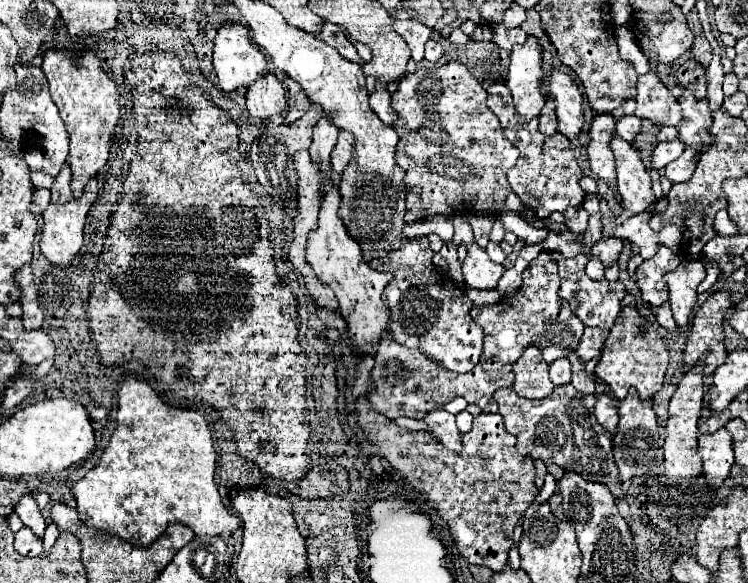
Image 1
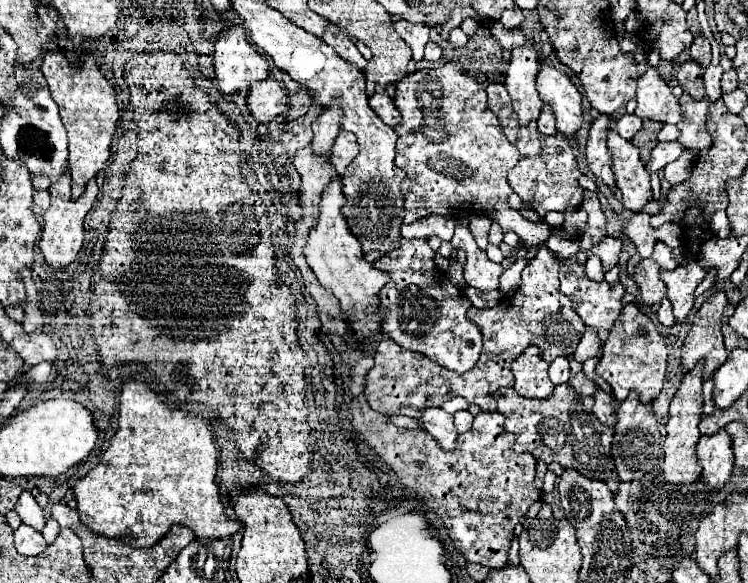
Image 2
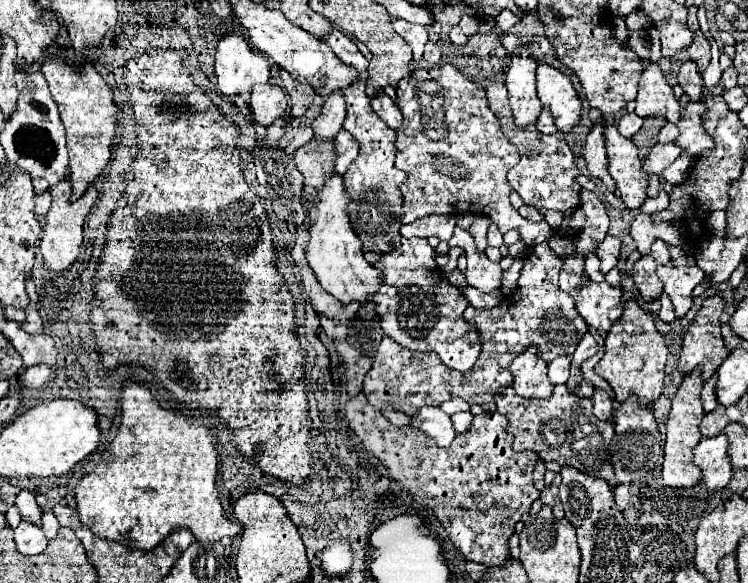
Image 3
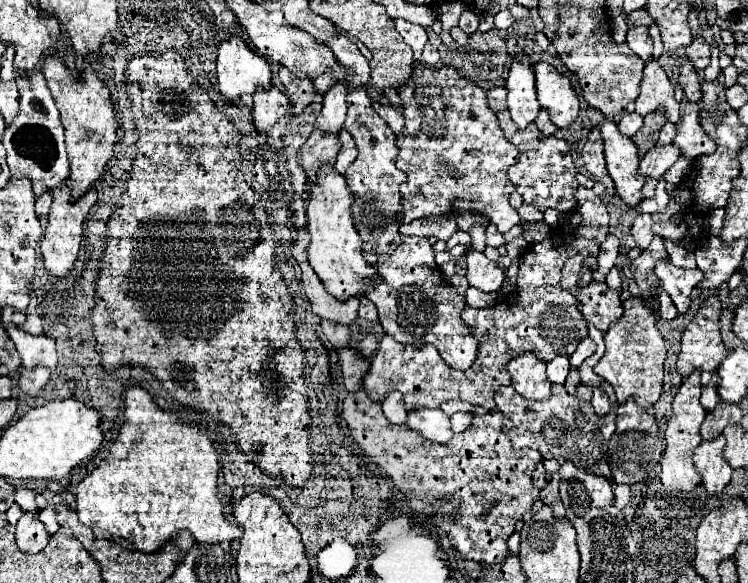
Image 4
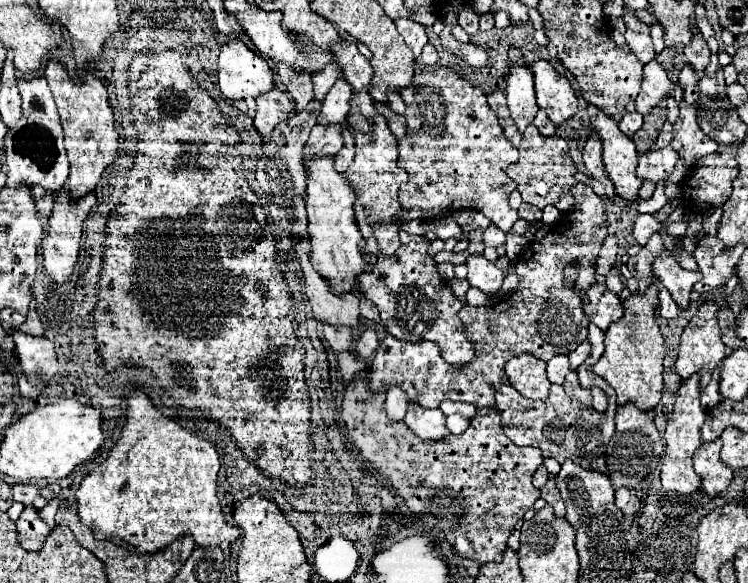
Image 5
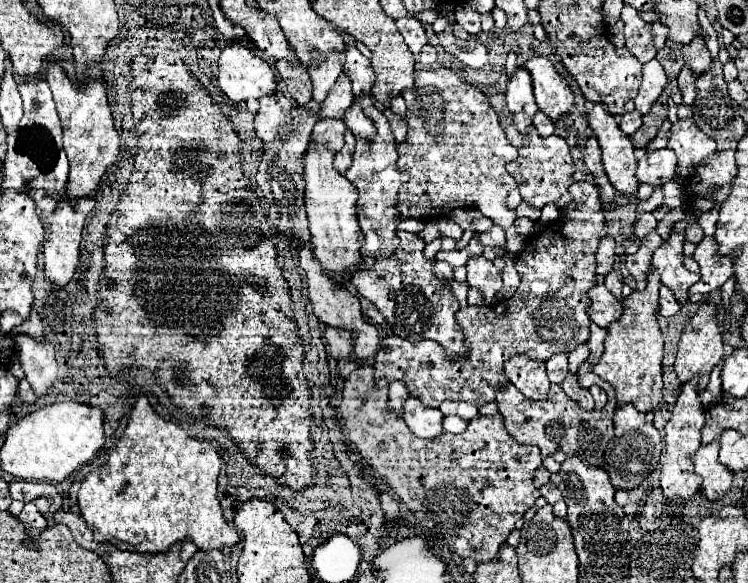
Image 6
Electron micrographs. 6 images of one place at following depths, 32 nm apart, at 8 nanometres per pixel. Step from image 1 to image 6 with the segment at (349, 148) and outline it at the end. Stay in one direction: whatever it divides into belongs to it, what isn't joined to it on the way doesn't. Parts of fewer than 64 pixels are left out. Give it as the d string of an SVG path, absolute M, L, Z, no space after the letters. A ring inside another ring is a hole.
M350 130L344 132L344 138L346 138L346 144L340 152L336 152L336 158L334 158L334 166L340 174L344 174L348 168L350 168L350 162L352 162L352 154L354 154L354 146L356 146L356 138Z

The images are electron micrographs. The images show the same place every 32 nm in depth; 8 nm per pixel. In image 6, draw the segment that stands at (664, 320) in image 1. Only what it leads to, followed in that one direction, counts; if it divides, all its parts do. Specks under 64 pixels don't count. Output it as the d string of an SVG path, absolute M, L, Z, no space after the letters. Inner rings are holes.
M662 286L660 288L660 314L662 316L674 316L678 310L680 310L680 302L674 300L672 290Z

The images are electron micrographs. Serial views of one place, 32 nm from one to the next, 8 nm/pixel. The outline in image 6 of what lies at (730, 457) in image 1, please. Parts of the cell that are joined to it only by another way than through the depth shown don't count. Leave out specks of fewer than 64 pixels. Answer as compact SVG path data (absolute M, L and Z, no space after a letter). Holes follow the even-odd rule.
M718 442L700 446L694 454L694 472L702 476L702 488L710 502L720 500L732 484L732 472L718 462Z

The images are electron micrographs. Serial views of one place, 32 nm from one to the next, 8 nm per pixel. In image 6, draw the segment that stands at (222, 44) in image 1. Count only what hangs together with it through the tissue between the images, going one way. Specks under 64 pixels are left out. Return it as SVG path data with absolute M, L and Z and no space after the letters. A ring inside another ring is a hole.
M232 44L224 48L218 66L220 89L228 99L236 103L246 102L250 98L258 100L276 92L274 70L242 44Z

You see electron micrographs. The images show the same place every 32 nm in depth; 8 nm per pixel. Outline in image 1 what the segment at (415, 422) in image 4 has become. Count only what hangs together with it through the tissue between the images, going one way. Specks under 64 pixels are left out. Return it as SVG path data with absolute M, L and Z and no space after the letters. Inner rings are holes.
M432 410L428 412L428 416L424 416L424 422L430 430L430 434L448 450L452 452L460 452L462 444L460 444L460 432L456 428L454 422L454 414L448 414L444 410Z

